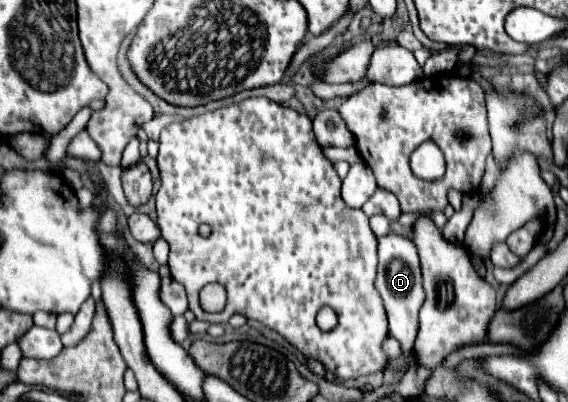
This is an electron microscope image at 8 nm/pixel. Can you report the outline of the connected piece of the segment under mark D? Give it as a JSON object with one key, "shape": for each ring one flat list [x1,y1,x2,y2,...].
{"shape":[[387,234,379,238,379,266,377,266,377,278,375,278,375,288,379,290,387,318,389,318,389,334,399,340,403,358,409,358,413,348,413,340,419,330,419,308,423,306,425,292,421,286,421,270,419,270,419,258,417,250,411,238,397,236,397,234]]}

